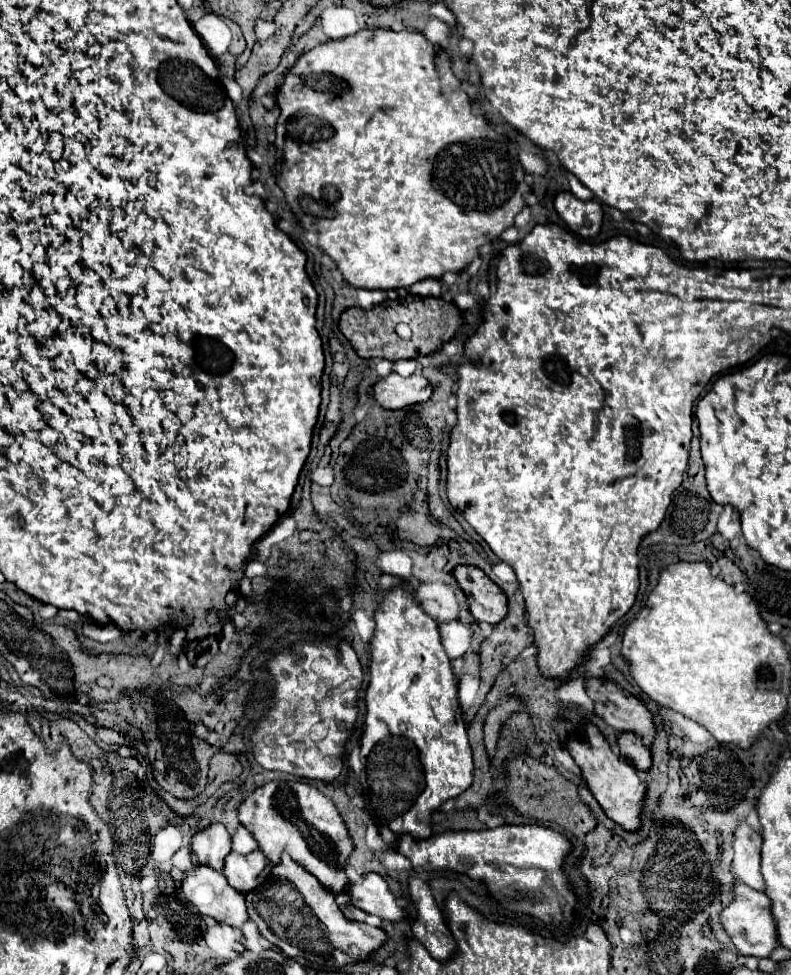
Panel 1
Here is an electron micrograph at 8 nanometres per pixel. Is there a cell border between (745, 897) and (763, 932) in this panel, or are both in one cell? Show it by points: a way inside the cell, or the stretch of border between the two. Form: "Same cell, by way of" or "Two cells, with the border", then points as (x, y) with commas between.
Same cell, by way of (748, 917)

